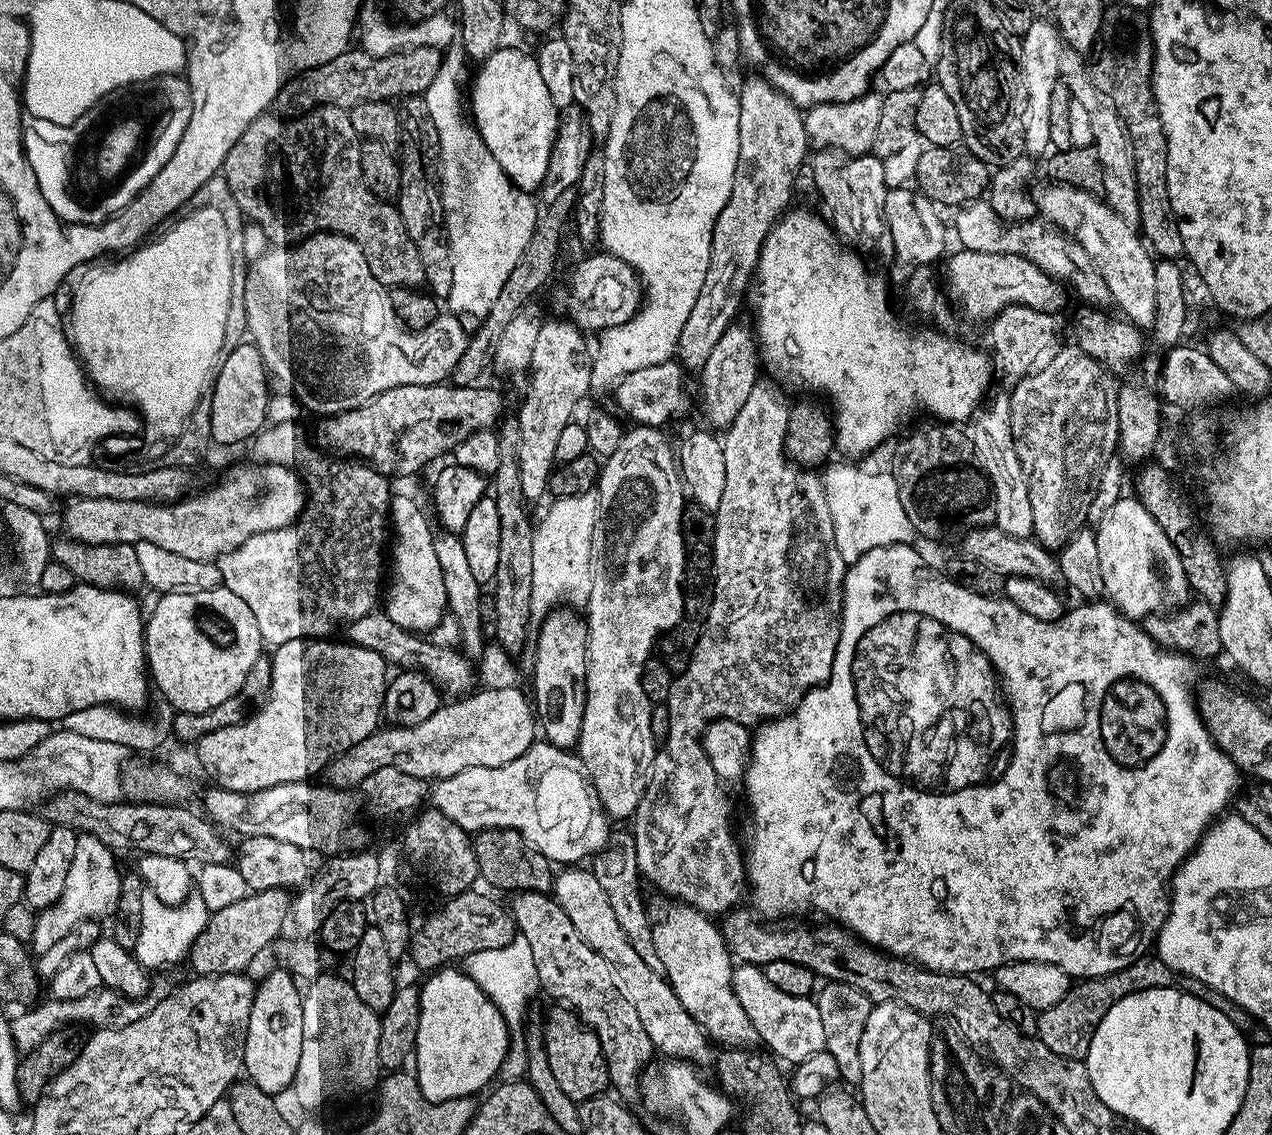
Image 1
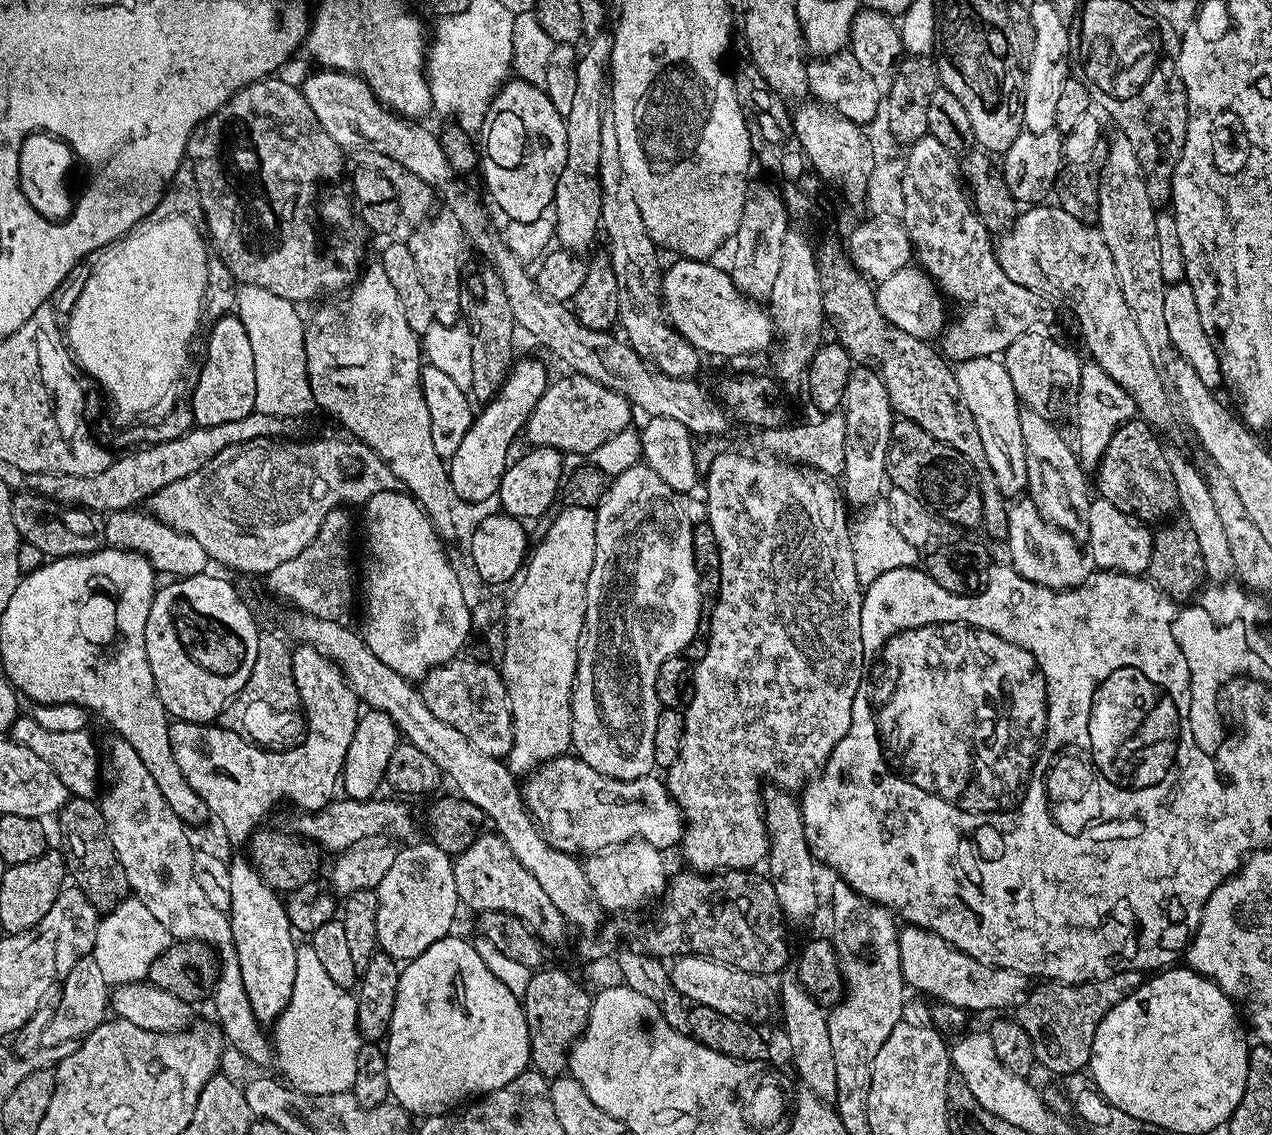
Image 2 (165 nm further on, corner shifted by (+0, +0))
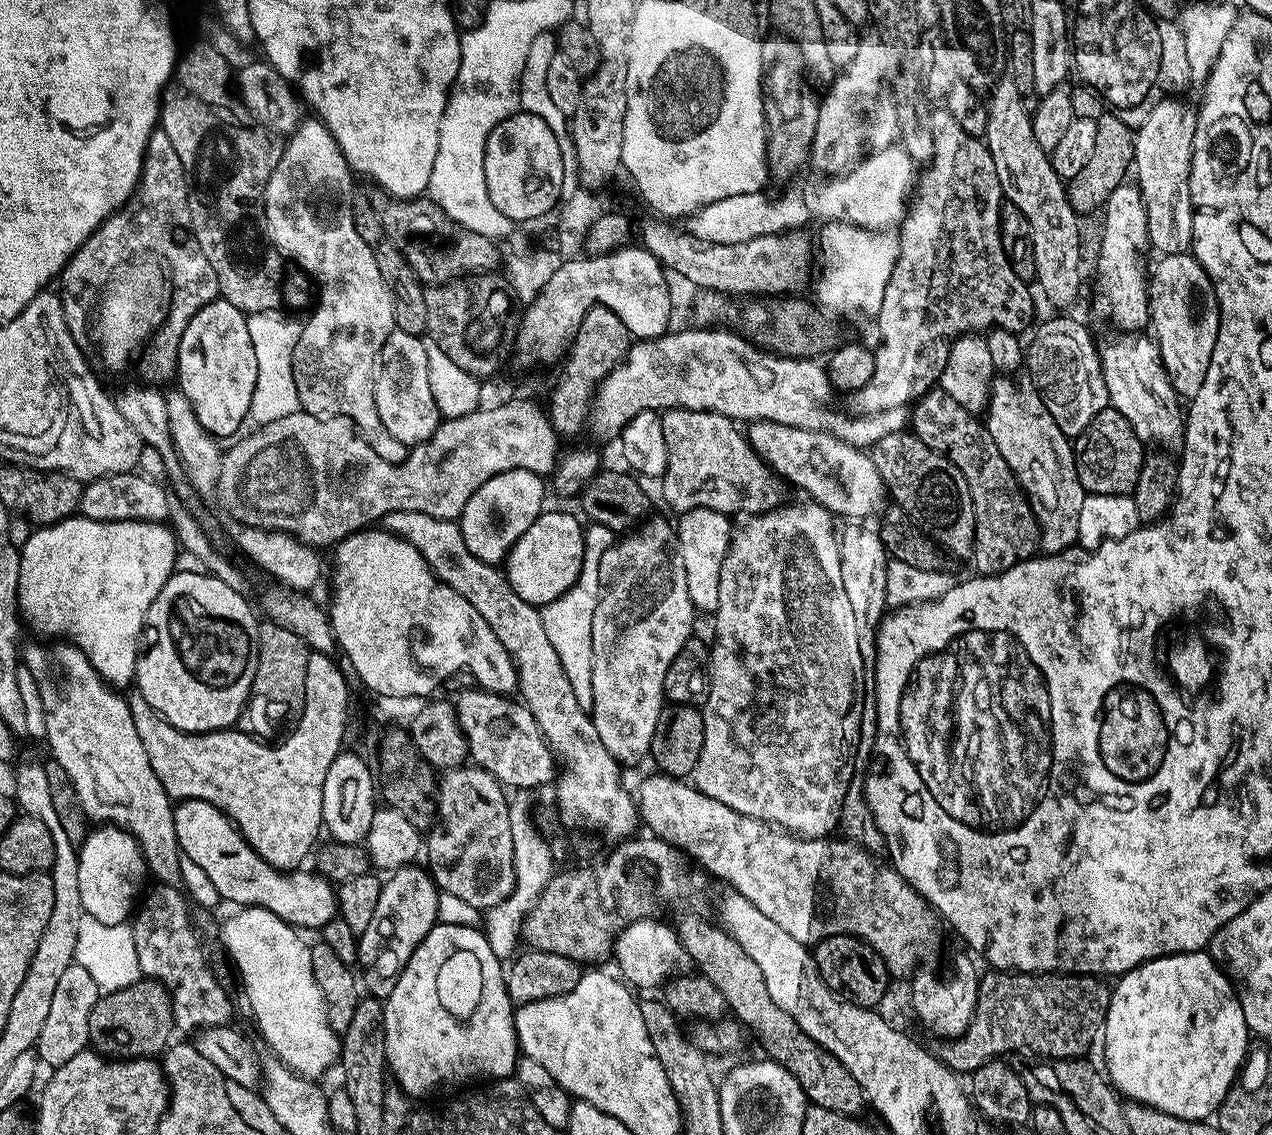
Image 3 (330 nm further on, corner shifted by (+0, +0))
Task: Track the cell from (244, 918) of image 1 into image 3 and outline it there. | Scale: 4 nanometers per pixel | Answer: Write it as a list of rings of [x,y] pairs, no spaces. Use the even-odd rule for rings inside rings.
[[[141,978],[125,989],[103,993],[94,1002],[90,1011],[89,1038],[90,1044],[101,1056],[109,1058],[156,1058],[169,1047],[173,1039],[172,1032],[172,1001],[168,998],[168,991],[156,980]]]

